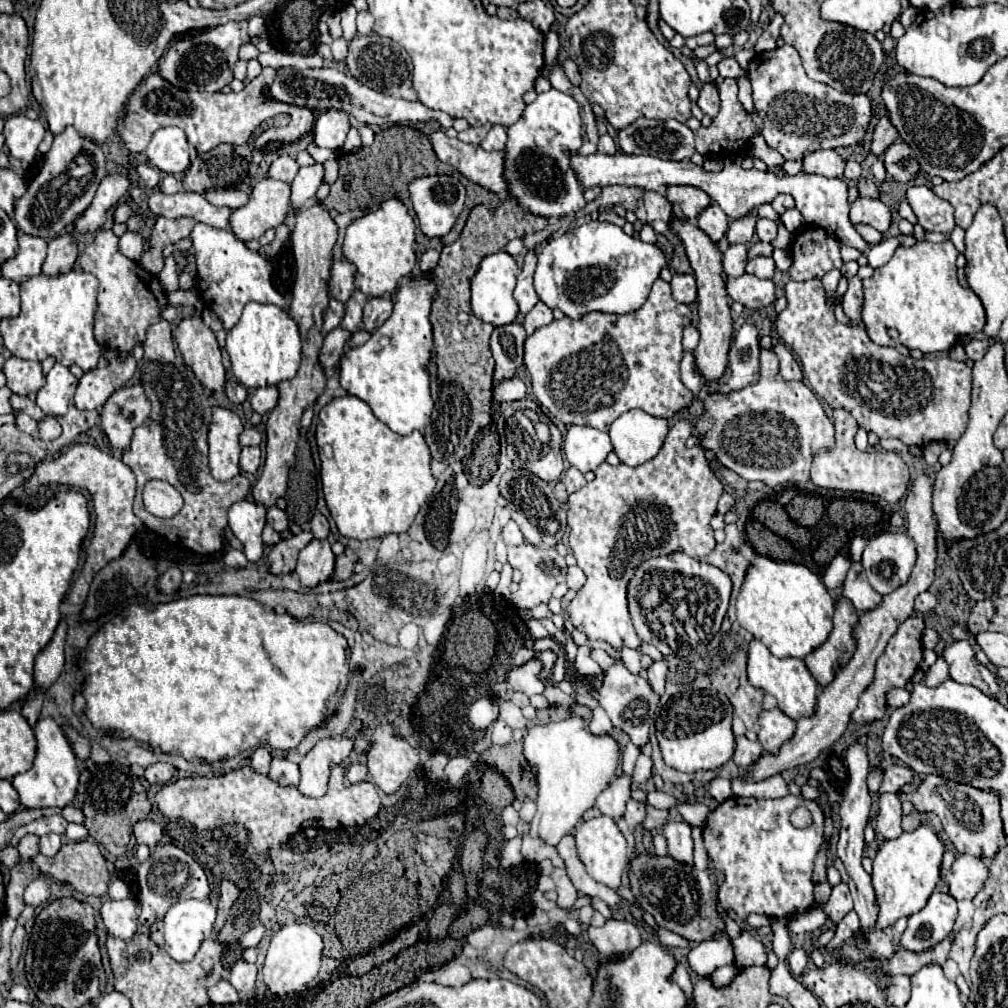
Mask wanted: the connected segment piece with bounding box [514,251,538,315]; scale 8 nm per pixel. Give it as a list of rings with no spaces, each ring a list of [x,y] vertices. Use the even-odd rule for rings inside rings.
[[[530,251],[526,255],[524,267],[522,267],[520,275],[518,275],[518,283],[516,283],[516,289],[514,289],[514,299],[516,299],[522,315],[526,315],[536,305],[536,301],[538,301],[538,295],[536,295],[534,285],[532,285],[534,267],[536,267],[536,255]]]

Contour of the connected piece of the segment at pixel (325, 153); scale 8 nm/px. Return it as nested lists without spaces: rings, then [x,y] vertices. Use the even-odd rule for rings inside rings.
[[[310,141],[308,143],[308,147],[306,147],[306,151],[312,155],[312,159],[314,161],[318,161],[318,163],[324,163],[330,155],[332,155],[332,151],[328,151],[328,149],[320,149],[320,147],[316,147],[316,143],[314,141]]]

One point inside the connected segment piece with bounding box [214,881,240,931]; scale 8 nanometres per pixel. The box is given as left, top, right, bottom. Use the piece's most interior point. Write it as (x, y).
(229, 892)

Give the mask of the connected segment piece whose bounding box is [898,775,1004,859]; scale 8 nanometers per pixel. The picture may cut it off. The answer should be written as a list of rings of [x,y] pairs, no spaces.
[[[926,775],[920,787],[912,793],[898,791],[900,801],[910,801],[920,813],[936,813],[944,825],[948,839],[952,841],[956,853],[992,859],[1004,843],[1004,829],[1000,819],[1000,801],[992,791],[980,791],[970,785],[950,783],[938,775]]]

